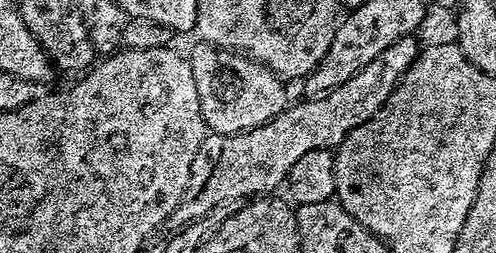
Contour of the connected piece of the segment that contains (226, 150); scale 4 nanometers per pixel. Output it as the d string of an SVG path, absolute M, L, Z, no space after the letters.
M416 34L408 35L407 37L403 37L399 41L395 41L395 45L390 45L388 49L383 49L383 53L379 57L375 57L375 61L371 61L371 65L367 65L363 69L359 71L359 73L355 73L355 77L351 77L351 81L343 81L343 85L339 85L335 89L331 89L328 93L326 93L323 97L319 97L318 99L307 99L302 98L300 100L301 103L297 103L294 105L286 106L284 111L278 113L274 119L271 121L267 121L263 124L262 127L256 127L255 129L251 129L250 131L244 131L243 133L235 133L234 135L218 135L216 133L209 133L205 136L205 141L201 146L199 153L195 161L193 162L193 182L189 184L189 194L186 195L185 199L178 205L175 213L173 214L173 218L171 220L172 226L174 228L180 229L185 228L189 224L193 223L197 219L203 218L204 215L213 215L216 212L216 207L221 207L225 202L236 204L238 201L249 201L254 197L265 197L270 193L276 192L273 191L277 186L284 184L286 180L289 178L289 174L291 173L291 169L295 169L295 161L299 161L299 157L303 157L303 153L311 153L311 149L323 149L324 147L328 147L330 149L336 149L341 146L341 142L350 135L353 130L357 127L363 125L367 121L371 121L379 114L379 112L383 109L383 105L388 99L391 97L393 90L398 87L401 83L401 78L407 74L409 71L409 66L414 63L419 54L419 46L417 47L417 38Z

